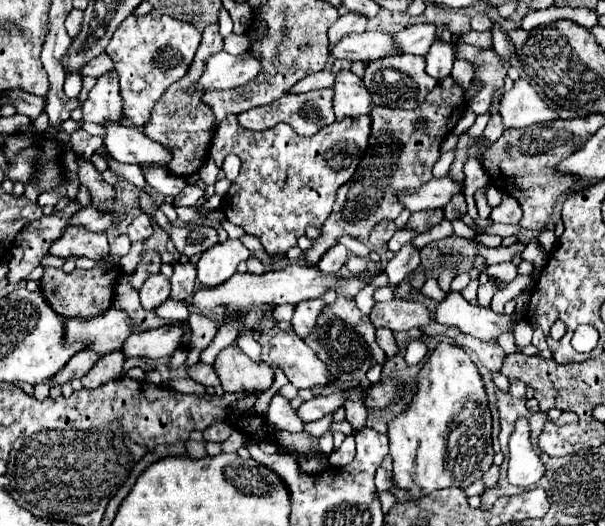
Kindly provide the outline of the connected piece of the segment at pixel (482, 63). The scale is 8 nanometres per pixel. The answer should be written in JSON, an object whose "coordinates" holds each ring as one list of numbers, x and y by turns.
{"coordinates":[[453,38,451,42,455,58,467,60,475,66,473,82,479,82,479,90,475,92,471,100,471,110,475,114,483,114,489,110,493,102,493,94,503,88,503,82,507,78,509,62,503,60,493,48,479,48,467,42,461,42,459,38]]}

